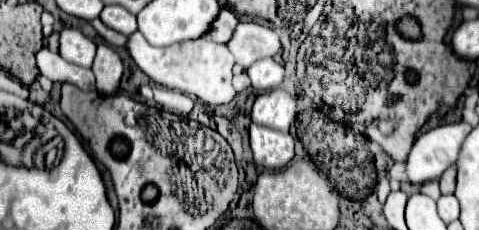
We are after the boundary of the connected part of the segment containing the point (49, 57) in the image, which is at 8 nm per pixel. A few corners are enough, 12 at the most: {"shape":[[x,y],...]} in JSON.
{"shape":[[43,47],[37,53],[41,75],[83,91],[95,89],[91,69],[65,61]]}

